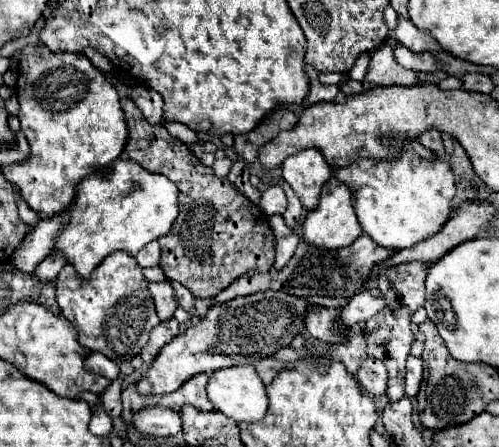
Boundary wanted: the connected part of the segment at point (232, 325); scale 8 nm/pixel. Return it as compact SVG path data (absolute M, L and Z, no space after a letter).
M271 290L211 306L201 322L187 328L185 334L179 334L173 342L169 342L169 346L161 350L161 354L147 370L147 376L139 378L137 392L143 396L171 394L181 388L189 378L201 372L211 374L221 368L237 364L255 364L265 356L273 356L279 348L289 346L289 342L305 330L303 312L309 306L311 304L303 298Z

